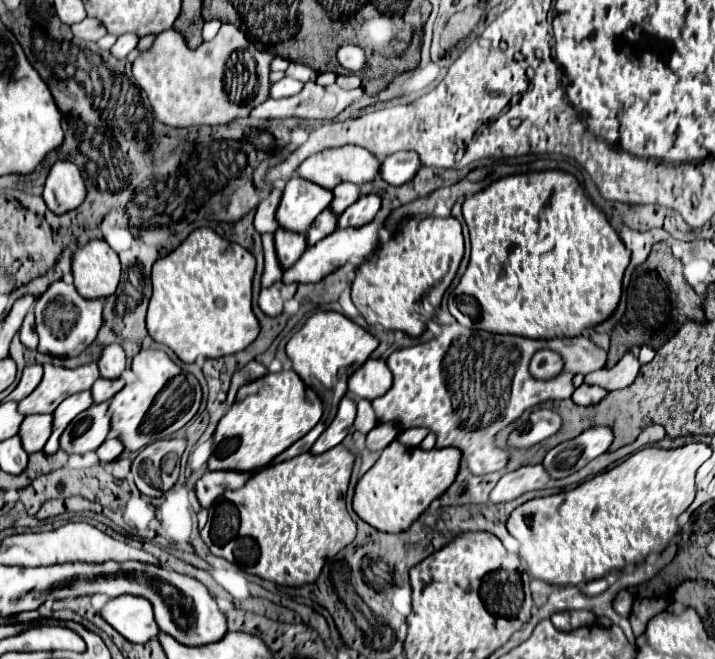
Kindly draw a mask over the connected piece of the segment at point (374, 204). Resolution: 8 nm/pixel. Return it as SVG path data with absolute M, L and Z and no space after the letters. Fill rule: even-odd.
M370 193L370 195L362 195L354 205L350 205L340 217L338 217L338 227L362 227L368 221L372 221L376 217L380 209L380 197Z

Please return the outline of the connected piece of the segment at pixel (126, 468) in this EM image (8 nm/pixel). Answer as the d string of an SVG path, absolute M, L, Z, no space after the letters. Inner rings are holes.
M116 459L112 465L112 475L116 479L124 479L130 473L130 459Z

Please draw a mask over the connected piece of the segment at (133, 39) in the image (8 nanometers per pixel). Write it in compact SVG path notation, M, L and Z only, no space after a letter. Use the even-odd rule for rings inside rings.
M120 35L118 41L112 45L110 53L112 53L116 59L124 59L136 45L138 45L138 37L136 37L136 35Z

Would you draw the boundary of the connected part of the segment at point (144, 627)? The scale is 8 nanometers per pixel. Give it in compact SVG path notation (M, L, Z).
M120 595L110 599L102 607L100 615L130 643L146 643L160 631L152 615L152 605L144 599L136 599L134 595Z

